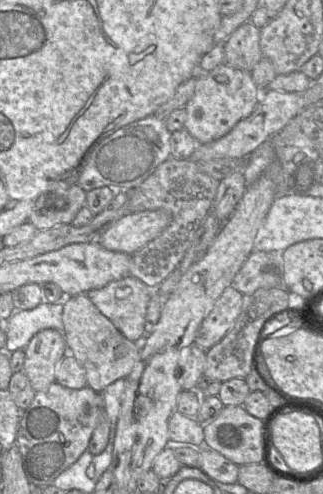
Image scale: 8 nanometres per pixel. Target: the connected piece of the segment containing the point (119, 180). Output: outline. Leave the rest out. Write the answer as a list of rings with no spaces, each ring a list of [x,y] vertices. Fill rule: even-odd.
[[[154,115],[119,128],[103,139],[92,151],[79,175],[77,185],[86,193],[104,186],[110,187],[115,192],[136,188],[160,164],[171,158],[171,135],[165,121]]]

